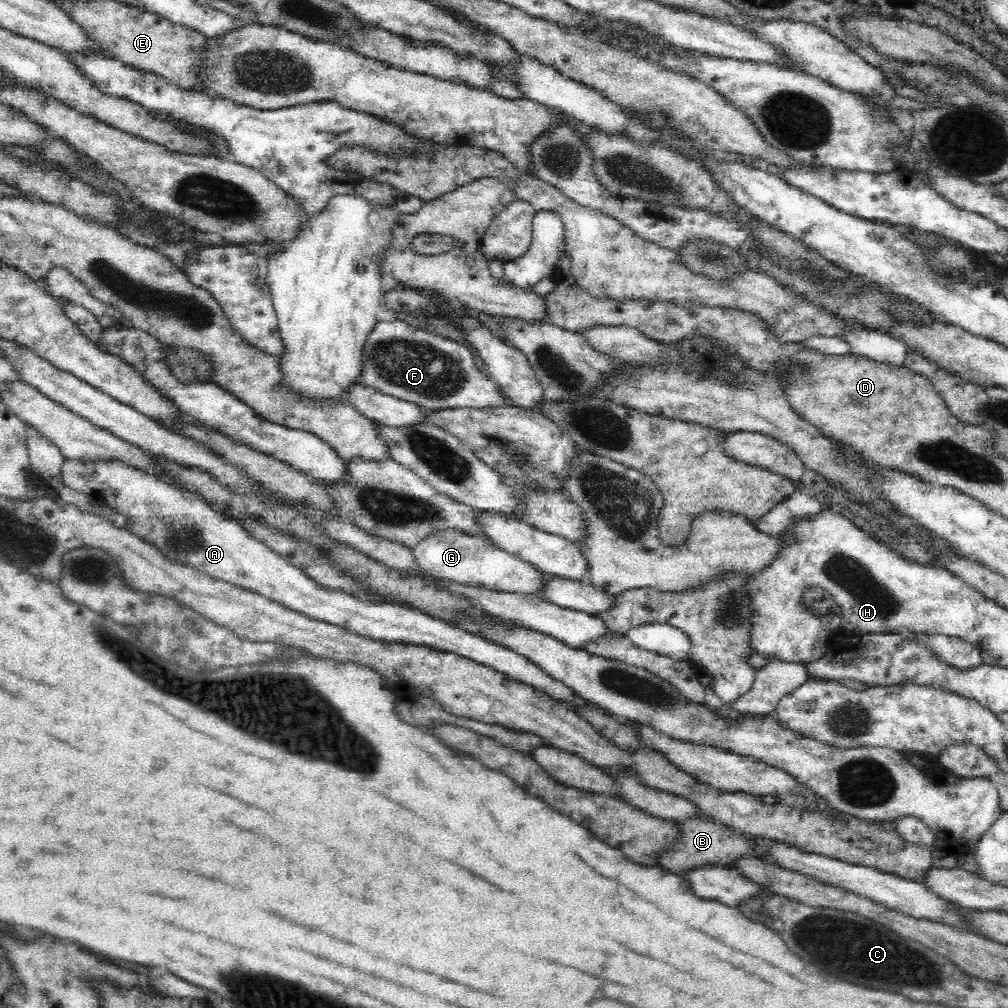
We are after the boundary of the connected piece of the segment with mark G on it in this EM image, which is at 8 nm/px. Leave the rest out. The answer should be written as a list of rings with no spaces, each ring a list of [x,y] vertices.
[[[436,531],[421,540],[413,549],[421,571],[434,579],[444,579],[445,582],[458,583],[461,586],[481,587],[483,590],[520,592],[522,595],[538,596],[542,591],[543,577],[537,569],[496,547],[484,537],[466,535],[462,531]]]

